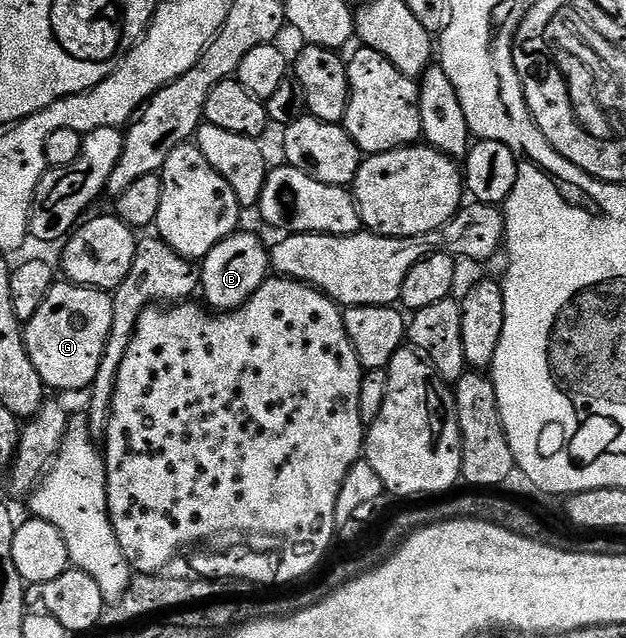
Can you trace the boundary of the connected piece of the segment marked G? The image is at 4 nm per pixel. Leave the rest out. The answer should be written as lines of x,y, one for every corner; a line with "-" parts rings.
68,282
54,283
47,294
43,306
33,317
23,324
25,349
31,358
31,366
39,370
39,378
46,389
57,392
81,392
93,387
95,374
99,374
99,362
103,362
103,350
107,346
107,338
111,334
111,314
113,313
113,297
108,291
99,288
88,288
82,284

